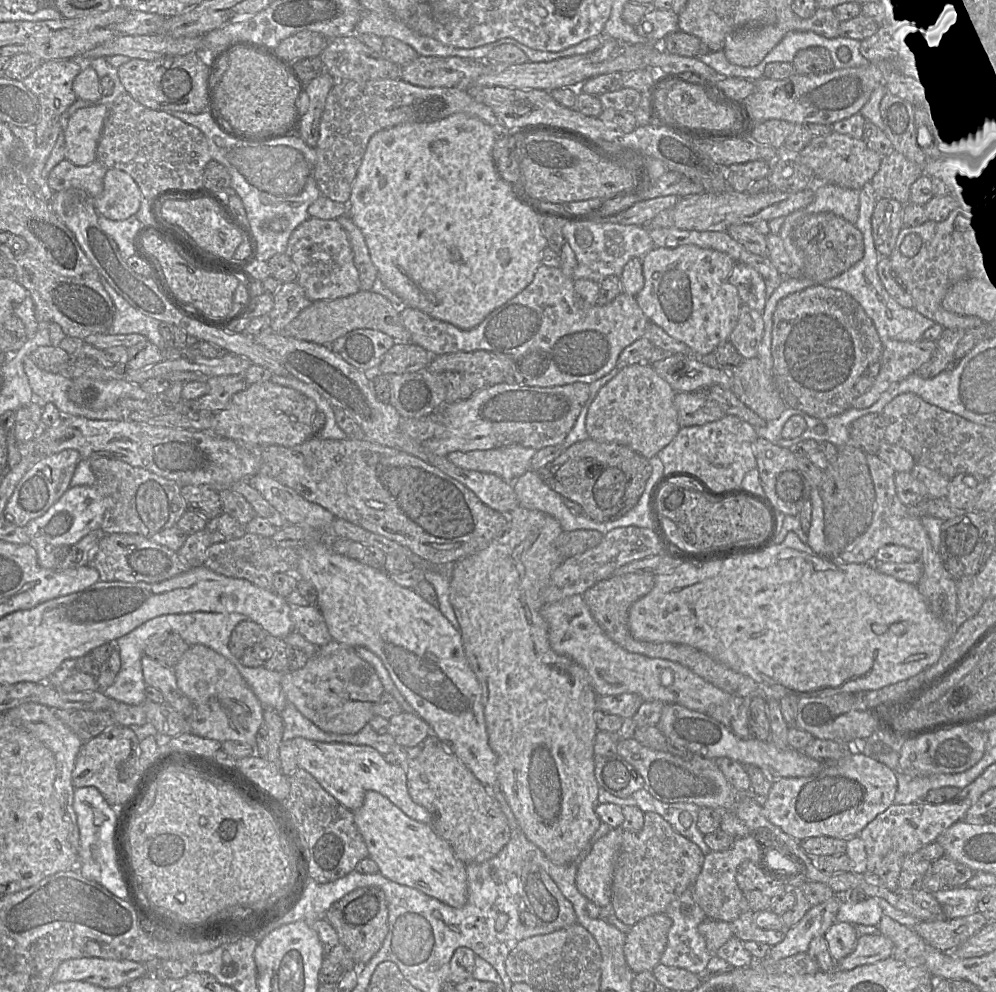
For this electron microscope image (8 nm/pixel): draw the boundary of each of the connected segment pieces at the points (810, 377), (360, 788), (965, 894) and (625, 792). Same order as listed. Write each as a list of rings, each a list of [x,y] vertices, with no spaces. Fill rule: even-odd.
[[[823,284],[791,294],[777,304],[773,315],[772,373],[787,407],[825,419],[852,407],[852,390],[868,367],[880,360],[883,343],[872,320],[862,306],[846,292]]]
[[[294,738],[297,747],[298,767],[310,773],[317,782],[342,806],[354,812],[359,809],[367,791],[376,791],[388,798],[396,807],[411,819],[431,825],[431,815],[410,797],[407,787],[407,774],[404,766],[388,764],[376,749],[365,745],[345,743],[325,743]]]
[[[968,886],[954,887],[932,893],[940,903],[945,920],[966,917],[978,911],[980,891]]]
[[[594,755],[594,773],[599,788],[619,798],[629,797],[645,786],[644,779],[638,771],[618,755]]]

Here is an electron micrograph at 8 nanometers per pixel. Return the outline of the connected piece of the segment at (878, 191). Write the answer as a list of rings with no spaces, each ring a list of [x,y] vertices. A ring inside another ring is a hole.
[[[894,151],[883,157],[879,171],[872,178],[873,193],[877,199],[894,199],[906,205],[911,202],[911,186],[923,175],[922,168]]]

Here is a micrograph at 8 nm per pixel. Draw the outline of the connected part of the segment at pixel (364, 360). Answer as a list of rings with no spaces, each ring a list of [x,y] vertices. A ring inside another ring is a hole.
[[[356,329],[329,346],[352,366],[365,372],[375,372],[385,353],[395,343],[394,338],[381,331]]]

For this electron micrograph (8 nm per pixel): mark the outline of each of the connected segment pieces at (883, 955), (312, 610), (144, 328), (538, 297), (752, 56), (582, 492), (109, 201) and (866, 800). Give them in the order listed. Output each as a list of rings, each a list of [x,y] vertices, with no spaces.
[[[877,933],[858,938],[855,949],[845,958],[836,962],[836,970],[850,971],[866,964],[873,964],[892,957],[893,942]]]
[[[315,605],[291,606],[290,618],[294,632],[302,635],[313,645],[323,646],[333,640],[323,615]]]
[[[101,277],[100,281],[115,305],[115,315],[107,331],[108,334],[141,334],[161,350],[169,348],[166,347],[166,343],[160,333],[161,322],[159,320],[149,317],[132,307],[111,287],[105,278]]]
[[[543,264],[538,267],[532,282],[523,291],[493,310],[470,330],[462,330],[411,307],[401,310],[400,317],[410,333],[411,342],[429,353],[442,355],[477,350],[499,352],[508,355],[515,362],[516,384],[537,387],[562,386],[575,382],[591,384],[613,370],[621,352],[644,337],[647,325],[652,323],[640,309],[635,296],[624,292],[606,305],[580,306],[575,299],[574,279],[564,275],[560,267]]]
[[[766,26],[738,30],[727,36],[723,52],[727,60],[741,67],[755,67],[780,43],[784,30]]]
[[[588,438],[565,449],[558,458],[537,473],[563,499],[579,504],[585,516],[596,522],[610,522],[620,519],[637,505],[652,474],[652,465],[649,459],[625,445]]]
[[[109,168],[103,191],[93,199],[93,205],[99,215],[110,220],[125,220],[137,213],[143,199],[138,184],[127,172]]]
[[[856,751],[846,758],[828,760],[815,775],[773,780],[762,806],[772,824],[799,841],[817,836],[848,840],[894,804],[897,789],[897,776],[891,768]]]

